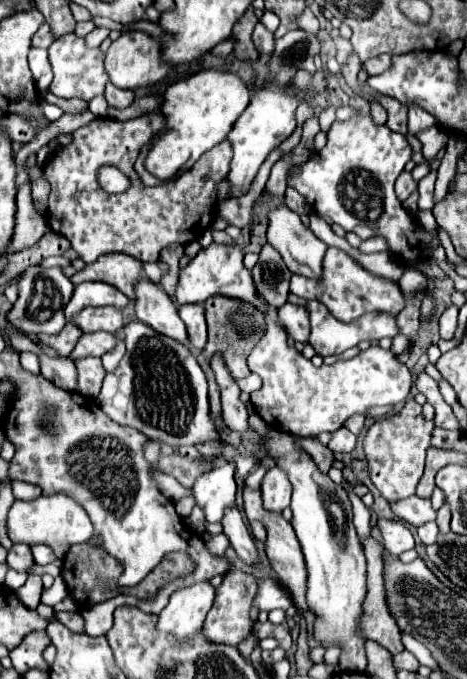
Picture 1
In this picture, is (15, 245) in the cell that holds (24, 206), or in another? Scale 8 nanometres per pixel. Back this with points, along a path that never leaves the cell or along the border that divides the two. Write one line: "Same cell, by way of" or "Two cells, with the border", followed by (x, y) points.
Same cell, by way of (24, 226)

